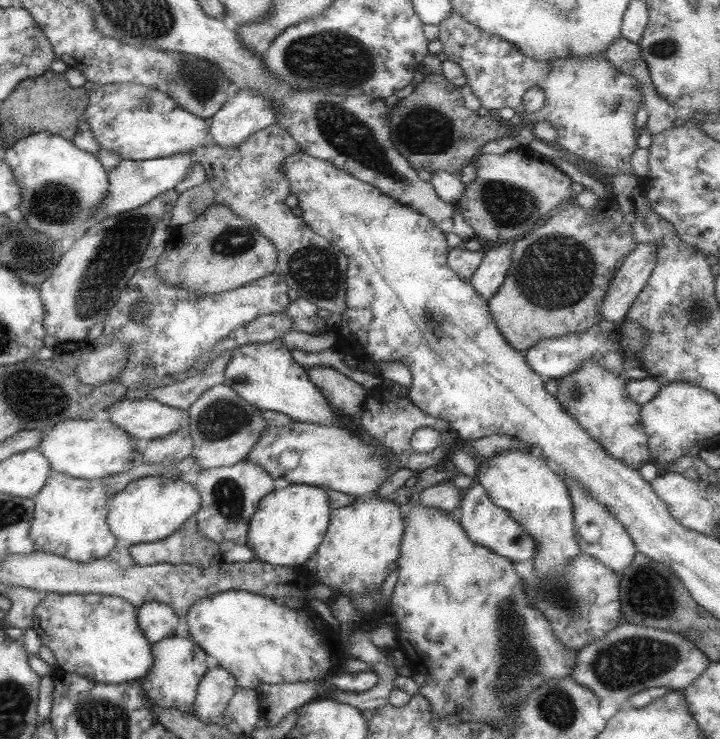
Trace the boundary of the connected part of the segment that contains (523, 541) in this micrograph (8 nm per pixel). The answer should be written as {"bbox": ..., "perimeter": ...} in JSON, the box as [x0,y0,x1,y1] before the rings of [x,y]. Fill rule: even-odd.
{"bbox":[459,477,535,564],"perimeter":[[[474,477],[472,486],[465,490],[459,504],[460,527],[466,533],[469,540],[479,546],[488,548],[514,564],[531,560],[535,556],[535,545],[531,537],[520,527],[520,524],[503,508],[494,504],[487,495],[484,487]]]}

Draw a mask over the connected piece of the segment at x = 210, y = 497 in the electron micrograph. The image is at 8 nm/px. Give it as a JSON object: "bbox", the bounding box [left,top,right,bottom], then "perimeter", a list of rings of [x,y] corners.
{"bbox":[194,460,278,546],"perimeter":[[[246,460],[229,467],[200,470],[194,484],[201,500],[200,509],[194,516],[199,532],[218,545],[222,542],[232,542],[239,546],[246,546],[252,515],[256,513],[260,501],[277,486],[278,483],[270,473],[259,464]]]}

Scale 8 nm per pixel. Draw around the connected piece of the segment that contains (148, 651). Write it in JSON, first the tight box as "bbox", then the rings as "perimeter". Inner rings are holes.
{"bbox":[32,594,153,684],"perimeter":[[[46,594],[40,604],[34,608],[34,618],[32,619],[32,626],[40,640],[42,645],[47,646],[54,656],[56,656],[56,666],[58,666],[66,673],[76,674],[82,676],[91,681],[96,681],[102,684],[122,684],[132,682],[132,680],[141,680],[152,668],[153,654],[150,641],[146,639],[146,635],[140,629],[140,625],[137,621],[136,607],[129,604],[126,600],[120,599],[116,596],[102,596],[102,595],[80,595],[80,594]]]}

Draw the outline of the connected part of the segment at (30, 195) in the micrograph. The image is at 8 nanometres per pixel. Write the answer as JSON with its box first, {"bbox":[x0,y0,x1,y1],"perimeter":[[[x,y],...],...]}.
{"bbox":[3,132,109,241],"perimeter":[[[40,132],[16,141],[3,159],[21,191],[22,224],[61,241],[81,236],[94,223],[90,218],[109,190],[108,171],[95,154],[76,148],[67,137]]]}

